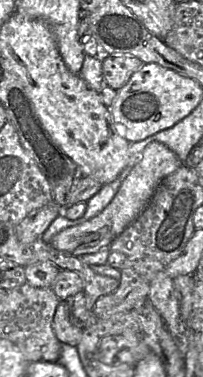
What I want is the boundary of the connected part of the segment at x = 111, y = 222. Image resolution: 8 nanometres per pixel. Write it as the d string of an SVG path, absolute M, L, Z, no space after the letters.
M156 141L149 143L142 152L141 160L122 180L112 201L95 217L56 234L50 245L60 252L76 257L97 253L109 247L144 210L161 181L175 172L182 164L179 157L166 145Z

